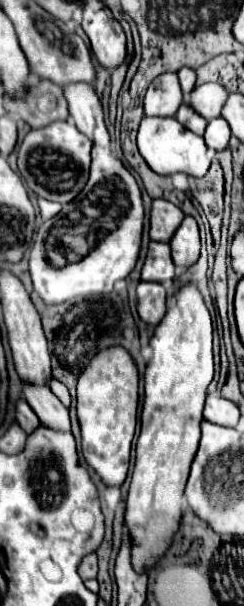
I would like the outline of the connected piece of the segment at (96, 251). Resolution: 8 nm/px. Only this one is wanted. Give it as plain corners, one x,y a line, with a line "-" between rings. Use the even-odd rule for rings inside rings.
87,83
63,85
63,95
77,129
93,141
93,161
91,177
79,197
63,205
61,213
45,221
33,237
29,253
31,281
33,289
45,305
67,302
75,305
111,293
115,281
125,279
133,271
139,257
143,233
141,191
133,175
109,149
109,131
105,127
103,109
93,87
-
55,239
59,241
59,245
55,245

